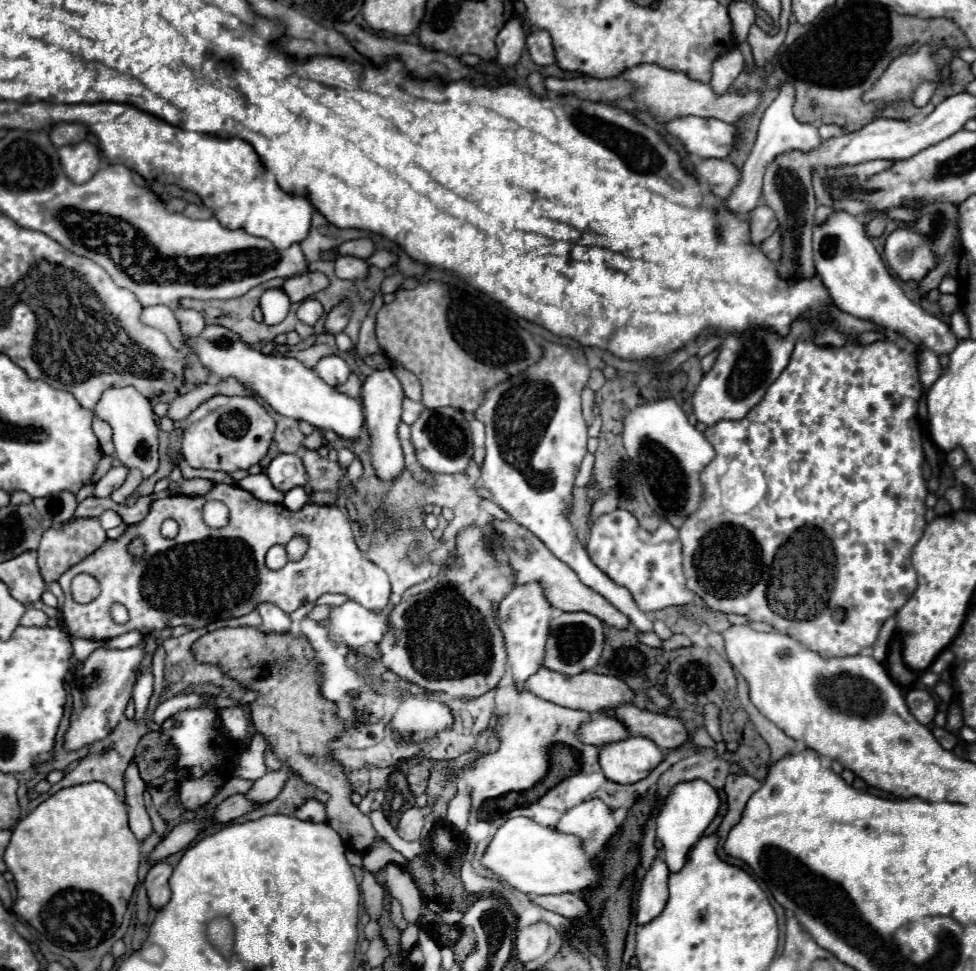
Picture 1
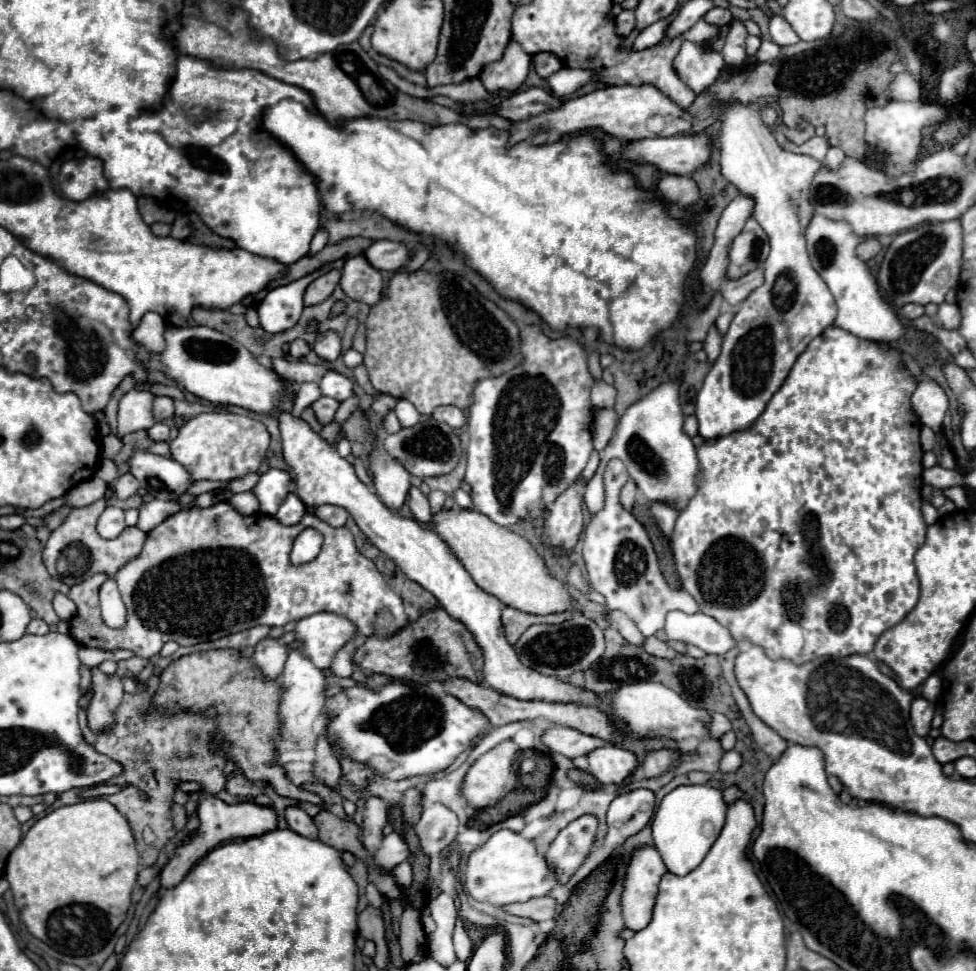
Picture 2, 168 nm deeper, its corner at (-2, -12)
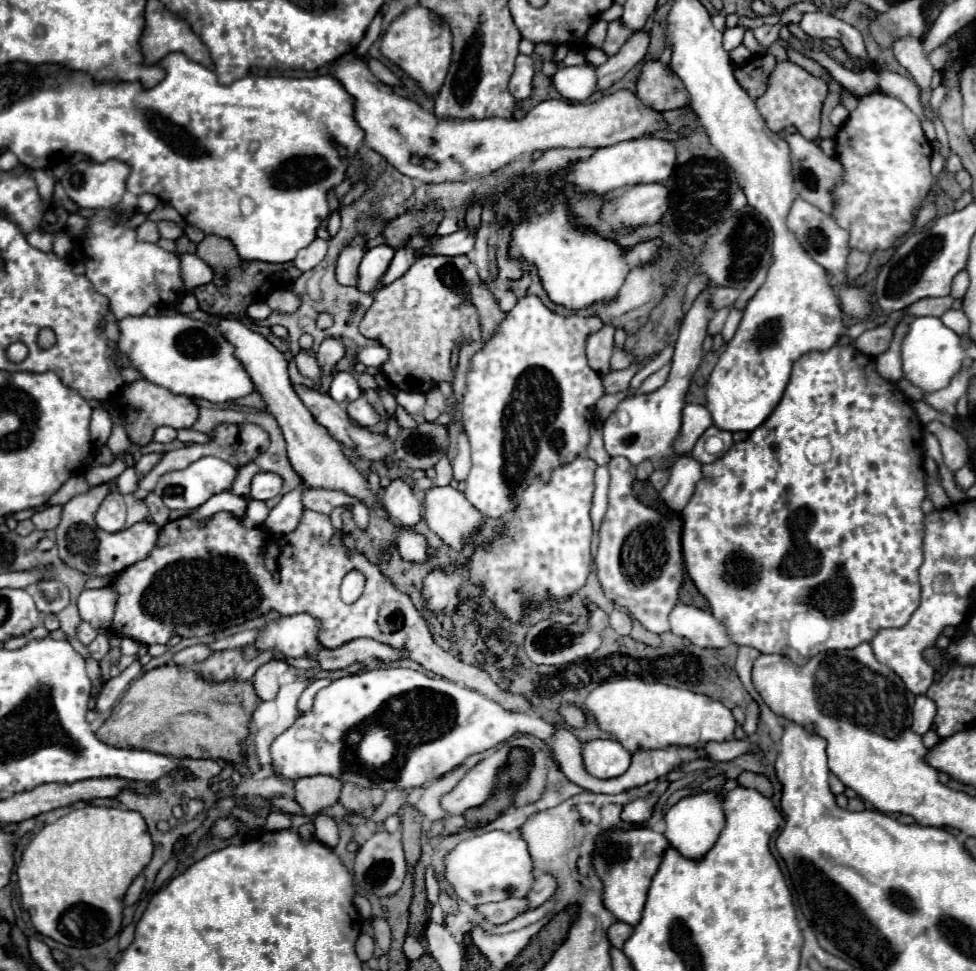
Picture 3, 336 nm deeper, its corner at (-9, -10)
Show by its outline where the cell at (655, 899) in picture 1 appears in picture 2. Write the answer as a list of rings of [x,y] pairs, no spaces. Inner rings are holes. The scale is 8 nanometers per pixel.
[[[643,848],[633,854],[623,890],[623,894],[627,894],[623,902],[623,918],[629,930],[637,932],[649,924],[657,900],[657,884],[665,872],[667,868],[655,848]]]

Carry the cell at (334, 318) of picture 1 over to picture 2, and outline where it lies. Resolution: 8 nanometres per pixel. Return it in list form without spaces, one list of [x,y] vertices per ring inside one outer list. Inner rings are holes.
[[[319,332],[313,350],[323,360],[335,360],[341,354],[341,338],[337,332]]]

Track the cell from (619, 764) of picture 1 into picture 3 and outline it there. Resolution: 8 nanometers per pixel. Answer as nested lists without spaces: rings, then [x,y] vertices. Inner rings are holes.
[[[590,740],[582,746],[582,760],[594,778],[618,778],[630,766],[630,754],[616,740]]]

